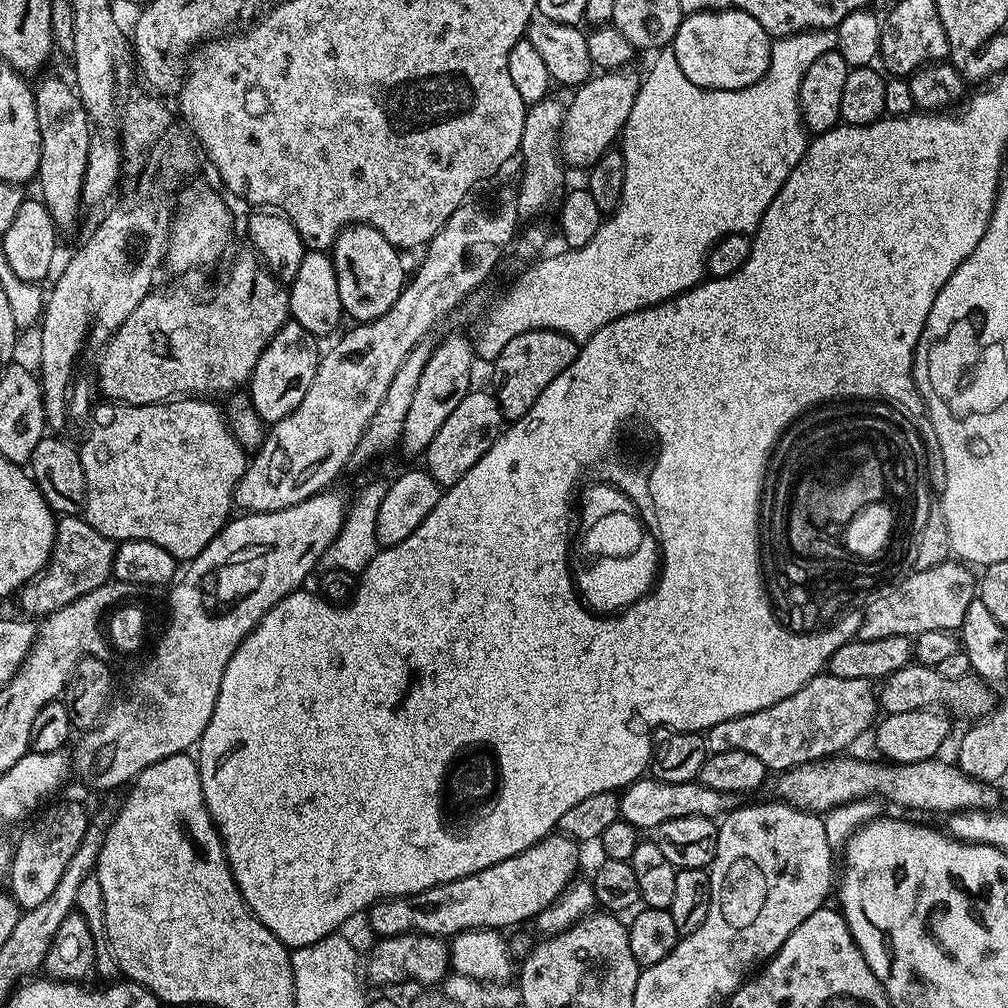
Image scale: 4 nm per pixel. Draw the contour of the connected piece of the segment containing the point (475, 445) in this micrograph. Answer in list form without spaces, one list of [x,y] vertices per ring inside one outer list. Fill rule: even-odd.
[[[469,391],[468,396],[458,402],[454,414],[450,414],[446,422],[442,422],[442,430],[434,434],[434,442],[430,442],[426,453],[426,471],[440,483],[441,489],[453,488],[484,457],[486,450],[490,450],[505,424],[500,404],[491,391]]]

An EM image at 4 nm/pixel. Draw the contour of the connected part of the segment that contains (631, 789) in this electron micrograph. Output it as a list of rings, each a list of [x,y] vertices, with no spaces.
[[[651,778],[635,780],[623,789],[620,797],[620,819],[632,823],[636,829],[655,830],[662,822],[670,822],[674,818],[687,816],[706,816],[720,818],[733,807],[733,797],[724,795],[718,790],[710,790],[710,786],[696,780],[690,782],[662,782]]]

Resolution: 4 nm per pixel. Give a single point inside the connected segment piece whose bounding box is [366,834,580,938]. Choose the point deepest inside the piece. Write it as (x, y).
(516, 889)

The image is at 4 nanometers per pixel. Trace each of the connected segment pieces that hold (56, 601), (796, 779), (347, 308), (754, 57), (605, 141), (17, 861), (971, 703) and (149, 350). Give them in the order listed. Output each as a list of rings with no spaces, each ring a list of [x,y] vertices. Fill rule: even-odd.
[[[61,515],[56,521],[56,537],[52,543],[52,555],[48,558],[47,568],[40,573],[38,579],[27,580],[20,587],[18,599],[20,608],[24,611],[21,613],[32,618],[43,618],[74,602],[74,598],[82,598],[82,594],[98,590],[98,586],[113,579],[112,563],[115,557],[116,544],[98,534],[98,530],[94,530],[94,526],[90,526],[83,515]]]
[[[837,754],[827,760],[816,760],[813,764],[803,764],[797,768],[790,768],[787,772],[779,773],[775,777],[776,792],[785,804],[793,804],[803,812],[815,812],[823,814],[834,810],[843,804],[849,804],[852,800],[866,800],[885,796],[892,804],[900,808],[917,808],[920,812],[983,812],[997,807],[1000,800],[999,787],[991,783],[978,780],[974,776],[968,776],[955,763],[947,764],[944,758],[927,760],[926,762],[914,762],[913,764],[894,764],[891,762],[875,764],[872,760],[855,760],[852,754]]]
[[[350,224],[347,228],[342,228],[340,233],[336,236],[336,241],[332,244],[330,249],[330,255],[332,258],[332,265],[334,266],[334,274],[338,274],[338,298],[342,302],[344,307],[344,316],[350,318],[353,316],[353,321],[369,324],[371,320],[377,320],[382,318],[382,314],[386,314],[394,306],[394,302],[398,302],[398,294],[402,294],[406,283],[406,275],[404,276],[404,264],[400,261],[401,253],[395,248],[395,246],[390,243],[387,238],[384,237],[380,231],[377,230],[374,226],[369,224]]]
[[[733,6],[725,12],[699,12],[681,20],[671,42],[682,74],[694,86],[714,90],[738,90],[758,82],[770,66],[773,41],[765,28],[758,26],[750,14]]]
[[[601,71],[573,91],[576,93],[572,101],[567,101],[564,121],[560,127],[560,155],[569,165],[577,164],[583,170],[587,169],[621,139],[624,123],[630,118],[630,110],[634,106],[634,98],[642,79],[639,71],[632,71]]]
[[[64,800],[61,804],[56,803],[49,803],[27,825],[29,828],[21,834],[20,841],[15,841],[14,844],[10,869],[10,881],[12,880],[10,894],[24,910],[39,906],[40,903],[46,902],[46,898],[50,898],[52,891],[58,887],[70,858],[74,858],[74,850],[78,850],[88,829],[90,812],[87,812],[78,801]]]
[[[909,662],[902,670],[885,676],[878,688],[878,704],[887,714],[906,714],[910,710],[930,708],[945,713],[957,712],[965,716],[968,722],[983,718],[998,704],[998,696],[993,685],[987,684],[982,677],[969,674],[962,678],[946,678],[939,667]]]
[[[247,251],[237,254],[236,261],[228,268],[228,273],[213,288],[206,281],[199,280],[196,277],[199,275],[192,274],[187,278],[177,279],[180,280],[177,284],[172,284],[169,288],[162,289],[161,292],[153,290],[148,293],[146,298],[142,298],[142,302],[138,302],[138,306],[132,311],[130,318],[126,318],[126,322],[122,322],[122,326],[118,326],[118,330],[109,338],[108,345],[104,347],[104,351],[98,357],[99,395],[101,392],[104,395],[101,397],[121,404],[163,404],[173,398],[187,397],[189,394],[212,394],[208,392],[232,394],[237,390],[243,389],[248,381],[251,380],[254,366],[258,362],[262,350],[266,350],[270,338],[274,338],[274,334],[290,319],[287,287],[282,286],[281,281],[277,280],[267,268],[262,266],[255,251]]]

